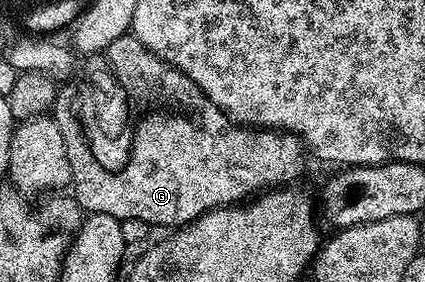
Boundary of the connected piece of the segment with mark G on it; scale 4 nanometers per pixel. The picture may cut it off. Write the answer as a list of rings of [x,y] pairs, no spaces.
[[[132,34],[115,38],[112,58],[130,97],[137,104],[145,104],[149,111],[142,114],[141,121],[136,121],[129,160],[124,168],[113,171],[100,164],[97,155],[92,152],[90,137],[85,137],[65,94],[58,95],[51,109],[52,118],[63,133],[63,142],[67,146],[67,162],[71,162],[71,195],[86,213],[95,216],[107,214],[120,221],[137,220],[150,226],[162,224],[165,230],[173,230],[198,220],[204,212],[213,208],[240,205],[262,190],[280,190],[300,178],[305,168],[307,146],[299,136],[281,135],[273,130],[250,130],[230,120],[223,110],[206,98],[195,82],[191,82],[191,78],[166,60],[159,59]]]

